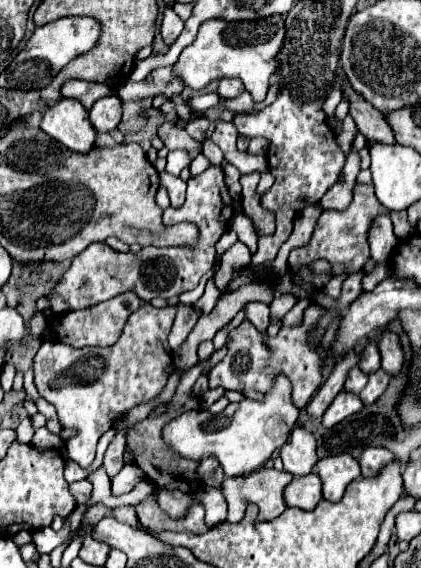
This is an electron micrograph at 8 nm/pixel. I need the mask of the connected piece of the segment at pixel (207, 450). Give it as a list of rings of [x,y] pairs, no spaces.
[[[279,376],[273,392],[265,394],[263,401],[247,398],[239,403],[233,402],[221,414],[211,414],[209,410],[183,412],[165,424],[163,440],[175,454],[187,460],[199,462],[215,456],[224,474],[243,476],[261,468],[263,462],[267,462],[271,454],[287,442],[297,418],[299,410],[291,402],[289,380]]]

